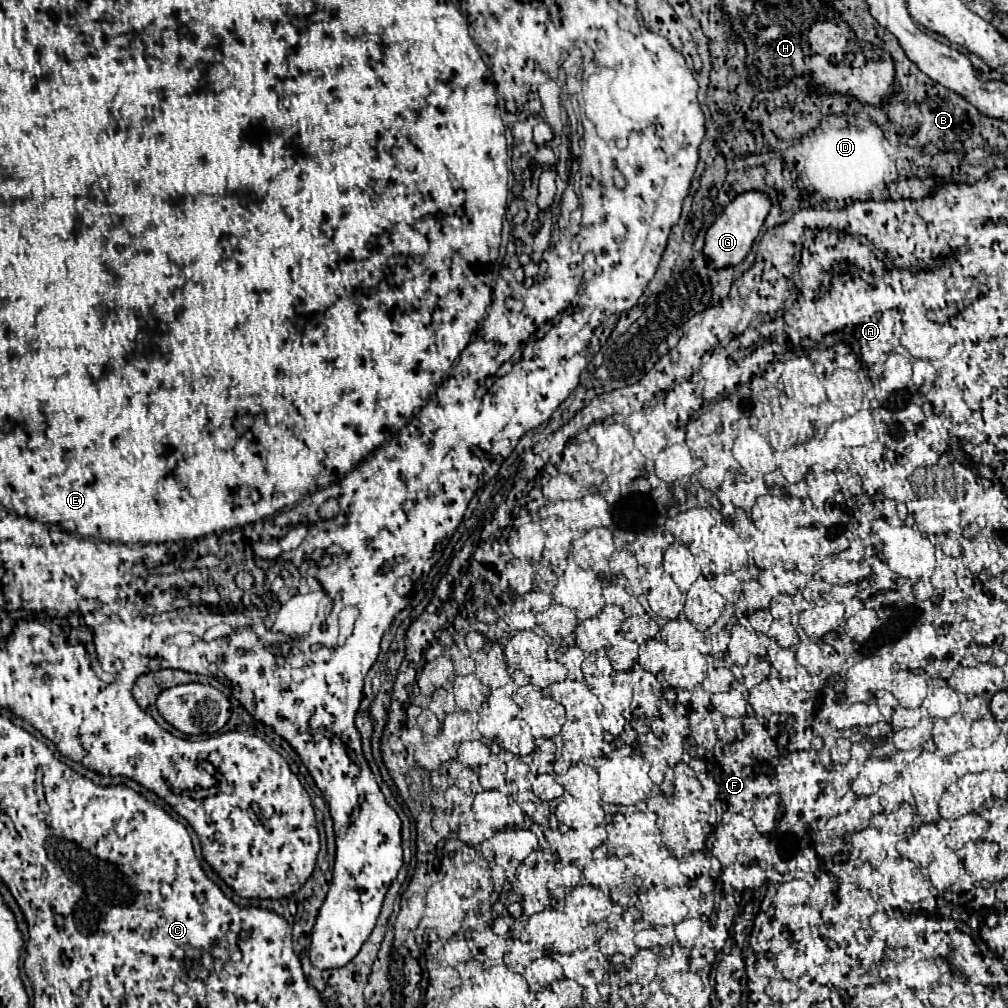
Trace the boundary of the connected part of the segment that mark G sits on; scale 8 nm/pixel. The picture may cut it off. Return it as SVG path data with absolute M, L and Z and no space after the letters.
M747 191L737 195L725 209L723 213L715 219L715 223L709 227L707 237L705 237L705 247L703 253L711 261L715 269L737 265L745 259L745 255L751 251L751 245L755 237L759 235L767 213L771 211L771 199L765 191Z

